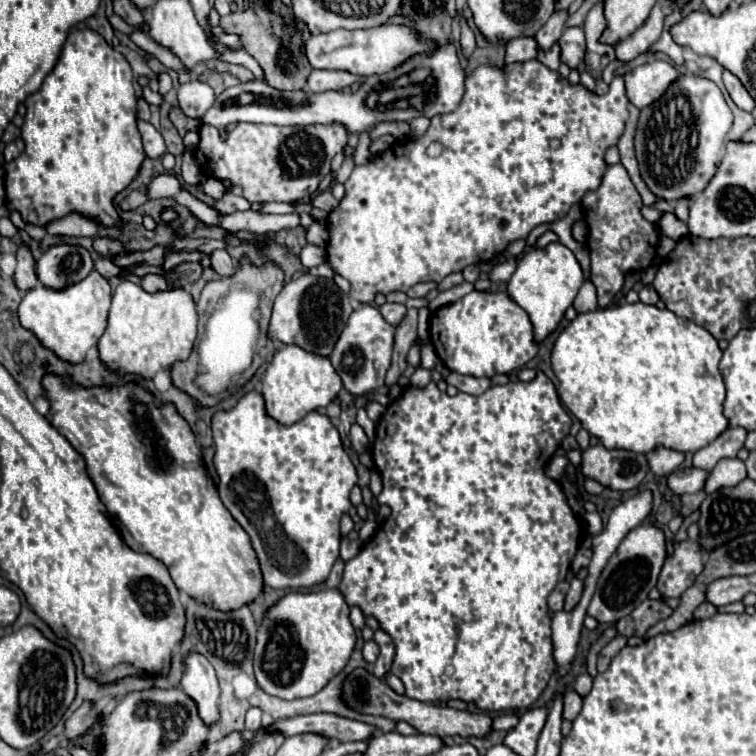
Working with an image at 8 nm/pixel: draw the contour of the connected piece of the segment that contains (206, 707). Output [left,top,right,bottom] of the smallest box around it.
[180,652,218,726]

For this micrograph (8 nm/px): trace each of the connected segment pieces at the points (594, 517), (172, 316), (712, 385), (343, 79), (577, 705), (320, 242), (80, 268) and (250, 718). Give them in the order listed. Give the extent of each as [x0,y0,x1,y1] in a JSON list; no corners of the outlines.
[[584,512,604,534],[98,280,196,378],[552,302,728,454],[308,70,358,92],[562,690,582,720],[306,222,328,246],[36,244,94,290],[246,708,262,732]]

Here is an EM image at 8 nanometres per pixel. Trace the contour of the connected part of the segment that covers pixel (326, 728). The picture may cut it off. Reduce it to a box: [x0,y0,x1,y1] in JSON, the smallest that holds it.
[268,714,376,742]

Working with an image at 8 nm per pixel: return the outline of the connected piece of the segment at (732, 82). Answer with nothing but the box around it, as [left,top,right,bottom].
[722,70,754,112]

